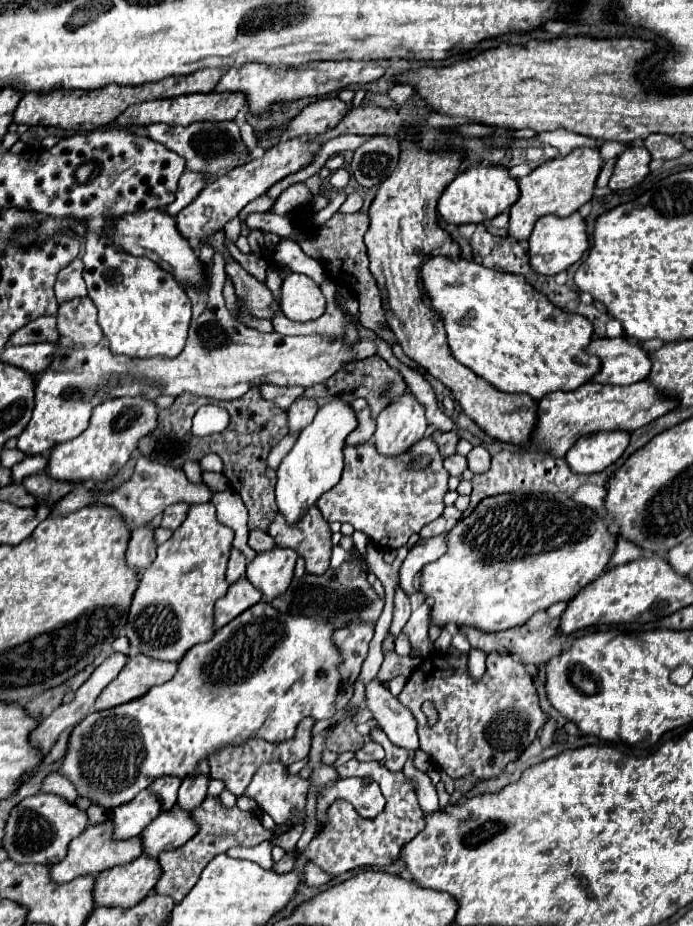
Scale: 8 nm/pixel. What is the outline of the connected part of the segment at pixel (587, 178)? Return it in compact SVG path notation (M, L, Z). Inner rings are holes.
M583 146L583 148L575 148L569 156L549 160L539 168L535 168L529 176L519 178L521 198L511 206L511 212L509 212L509 228L507 228L509 236L515 238L517 242L527 240L533 230L533 224L541 216L547 216L547 214L571 216L573 212L577 212L577 208L581 208L585 202L591 200L599 170L601 170L599 150Z

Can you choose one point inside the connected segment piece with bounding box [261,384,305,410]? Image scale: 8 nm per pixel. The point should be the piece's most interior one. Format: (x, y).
(283, 397)

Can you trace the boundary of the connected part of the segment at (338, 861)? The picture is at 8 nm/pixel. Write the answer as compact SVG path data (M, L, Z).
M355 758L339 766L337 772L339 776L371 776L375 782L379 782L387 804L379 816L363 818L349 802L335 800L327 808L325 824L309 842L309 846L301 852L301 856L305 856L309 862L313 862L331 876L339 876L359 866L389 866L399 858L401 846L409 842L425 824L423 810L419 808L411 782L403 776L403 772L391 772L379 762L359 762Z

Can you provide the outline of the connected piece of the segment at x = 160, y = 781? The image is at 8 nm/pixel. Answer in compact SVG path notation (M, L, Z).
M163 776L163 778L157 778L149 790L153 794L159 796L161 800L161 810L171 810L177 802L177 790L179 790L179 778L175 776Z

